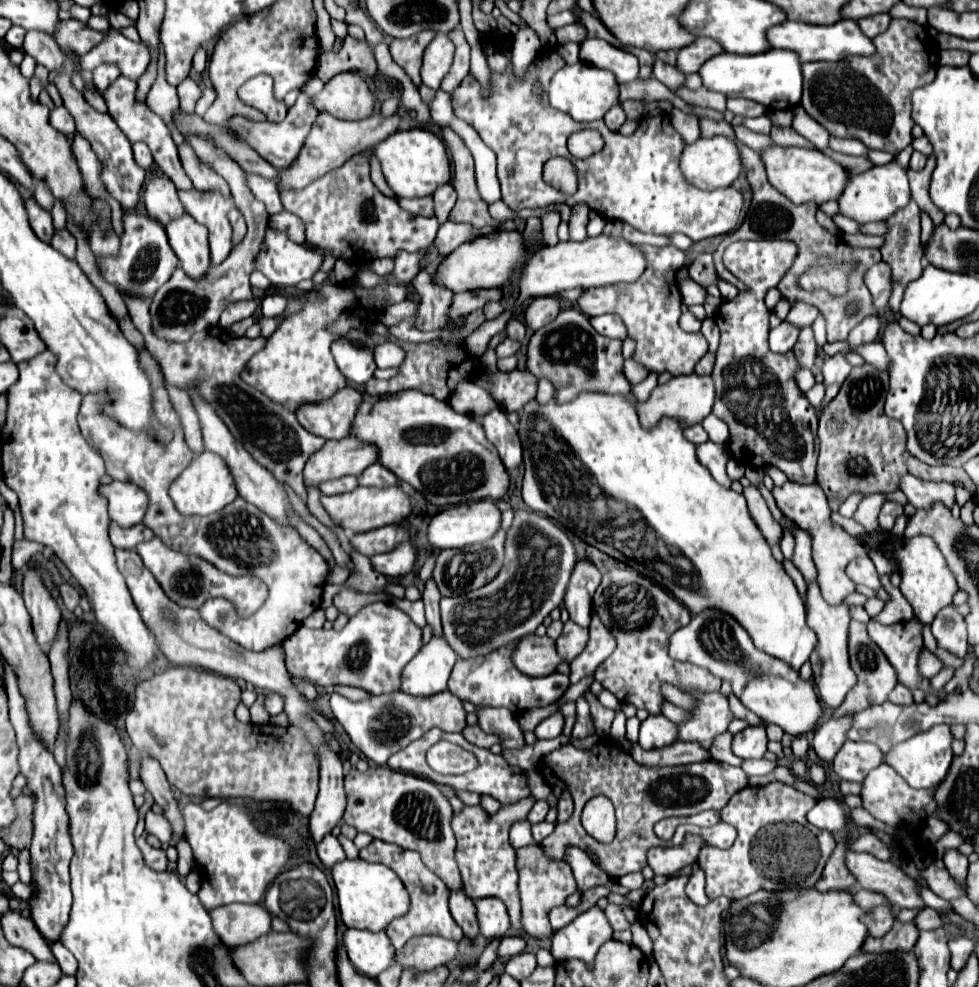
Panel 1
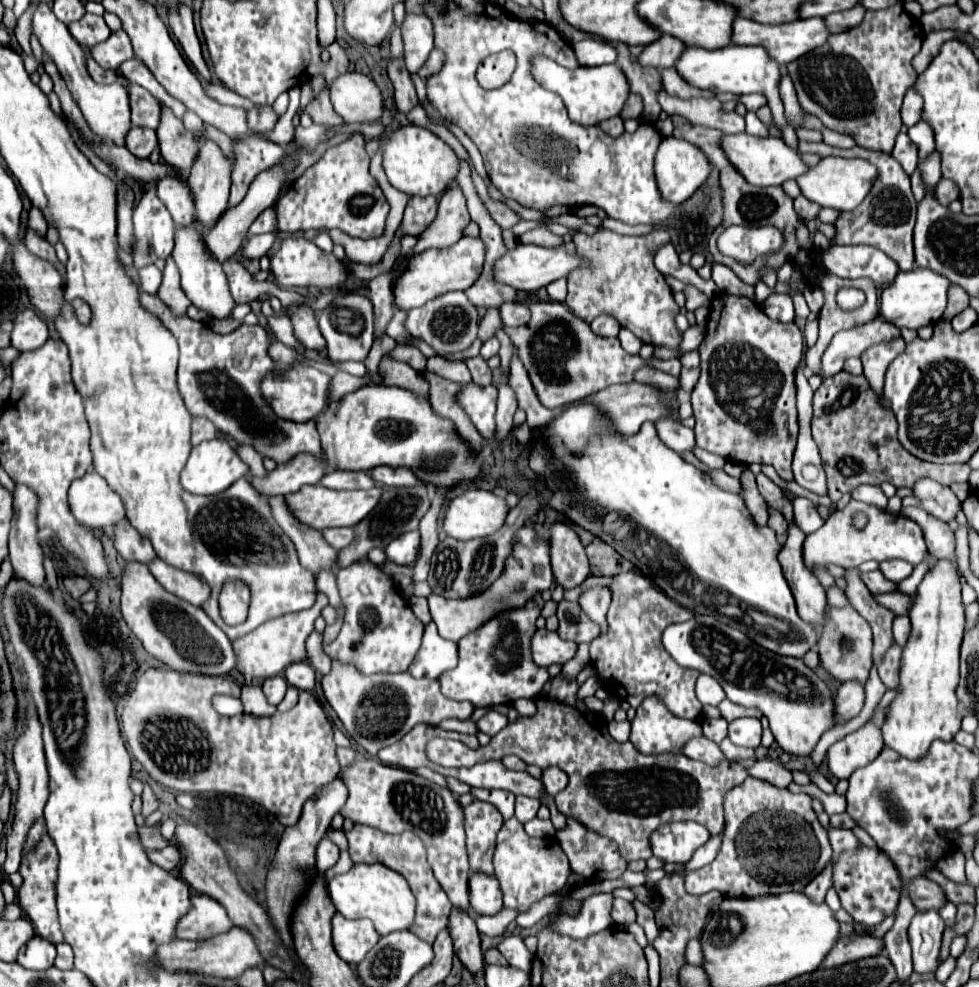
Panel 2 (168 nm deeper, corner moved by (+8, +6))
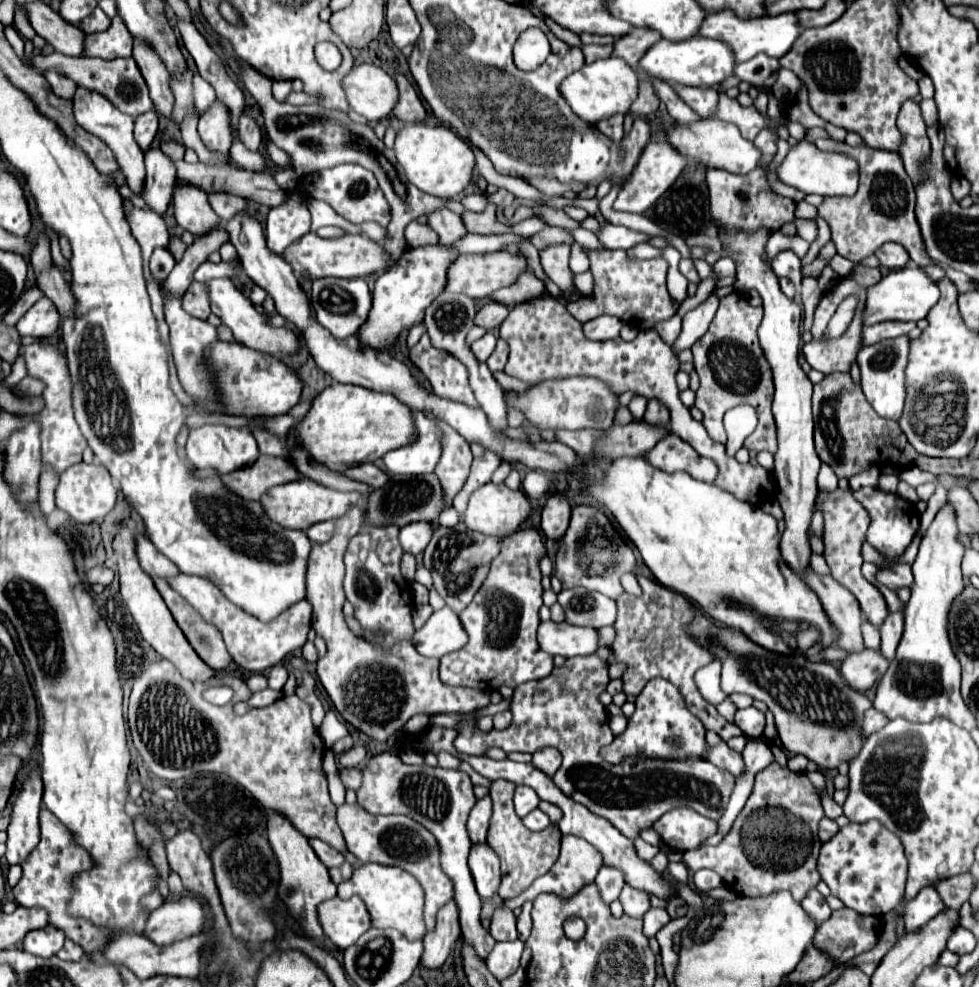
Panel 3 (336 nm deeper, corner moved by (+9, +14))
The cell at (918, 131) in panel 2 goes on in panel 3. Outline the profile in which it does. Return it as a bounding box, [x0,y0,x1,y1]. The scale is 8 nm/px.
[919,100,937,126]

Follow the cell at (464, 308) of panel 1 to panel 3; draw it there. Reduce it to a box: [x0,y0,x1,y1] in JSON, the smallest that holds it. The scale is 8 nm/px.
[489,272,545,306]

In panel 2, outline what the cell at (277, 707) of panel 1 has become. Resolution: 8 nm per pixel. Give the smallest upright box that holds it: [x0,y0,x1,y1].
[262,676,288,706]

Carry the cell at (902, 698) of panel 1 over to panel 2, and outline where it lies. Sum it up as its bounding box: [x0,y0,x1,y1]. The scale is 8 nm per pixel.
[878,642,902,690]

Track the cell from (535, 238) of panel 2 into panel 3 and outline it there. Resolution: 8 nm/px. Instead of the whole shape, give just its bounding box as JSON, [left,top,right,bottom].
[539,244,573,288]

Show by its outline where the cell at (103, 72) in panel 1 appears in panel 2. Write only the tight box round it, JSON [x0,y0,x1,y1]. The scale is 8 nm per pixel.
[92,30,134,70]

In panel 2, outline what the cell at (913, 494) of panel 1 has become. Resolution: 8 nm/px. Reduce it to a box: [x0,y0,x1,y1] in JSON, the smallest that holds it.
[914,478,962,522]

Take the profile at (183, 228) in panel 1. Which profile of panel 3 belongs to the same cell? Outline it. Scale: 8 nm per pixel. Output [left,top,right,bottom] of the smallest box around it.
[207,278,299,356]

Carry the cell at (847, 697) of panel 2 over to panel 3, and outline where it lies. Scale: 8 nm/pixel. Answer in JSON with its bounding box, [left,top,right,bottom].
[841,650,889,692]

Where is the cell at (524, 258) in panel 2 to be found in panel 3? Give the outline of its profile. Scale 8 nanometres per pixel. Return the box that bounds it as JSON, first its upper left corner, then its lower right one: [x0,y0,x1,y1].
[447,250,529,300]

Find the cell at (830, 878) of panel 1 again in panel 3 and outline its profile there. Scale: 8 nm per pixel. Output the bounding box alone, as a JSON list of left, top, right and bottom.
[801,888,831,922]

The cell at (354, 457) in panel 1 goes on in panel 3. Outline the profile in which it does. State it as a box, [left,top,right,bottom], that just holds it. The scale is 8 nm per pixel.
[221,456,299,498]

